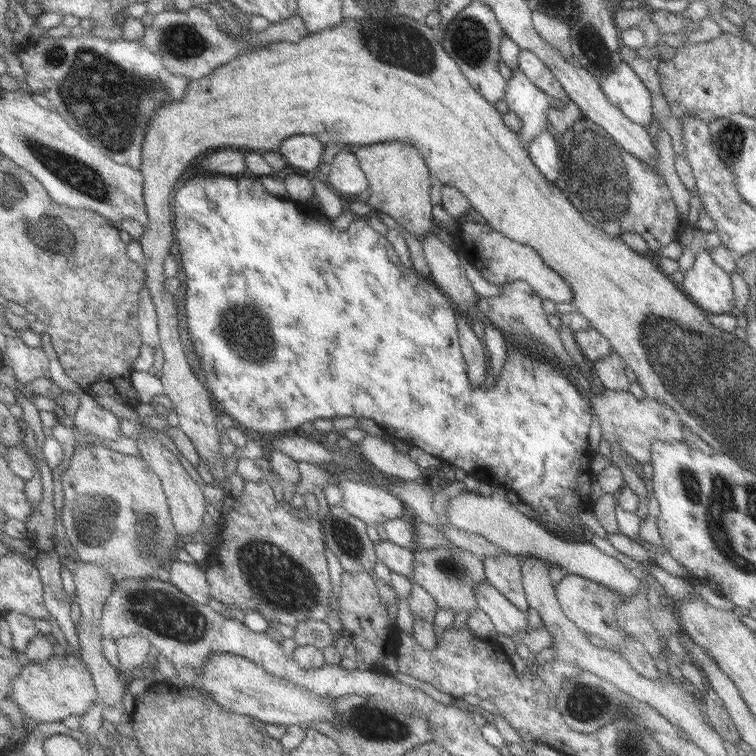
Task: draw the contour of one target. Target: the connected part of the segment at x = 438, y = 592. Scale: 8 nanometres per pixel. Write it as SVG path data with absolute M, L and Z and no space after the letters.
M431 547L429 549L416 549L412 551L413 561L411 561L411 582L420 586L431 598L433 602L437 604L437 608L441 610L451 610L453 614L457 615L458 612L473 613L476 609L475 602L475 588L477 584L480 584L485 580L484 568L482 560L478 559L470 552L461 550L457 547Z

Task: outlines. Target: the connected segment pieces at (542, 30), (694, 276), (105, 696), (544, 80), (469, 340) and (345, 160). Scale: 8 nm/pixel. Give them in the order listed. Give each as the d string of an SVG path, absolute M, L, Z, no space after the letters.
M533 12L531 14L531 23L533 29L537 31L539 37L547 42L547 45L563 54L563 57L571 57L571 34L566 23L559 18L550 16L549 14L541 14L541 12Z
M694 248L693 265L682 275L679 290L707 314L729 313L734 307L729 274L713 263L707 249Z
M63 555L61 562L73 576L75 582L76 600L78 601L81 618L80 622L76 623L76 636L79 644L79 658L89 668L94 678L94 684L98 691L98 697L107 706L112 708L123 701L123 696L127 693L128 686L125 682L121 682L120 672L113 667L109 660L104 656L102 646L102 631L100 628L103 617L103 608L105 608L105 600L111 596L112 589L116 581L115 576L109 572L109 568L105 566L97 566L97 564L87 564L83 561L72 561L67 556Z
M521 50L517 55L517 68L538 90L543 91L558 102L565 103L568 101L567 94L556 78L553 78L551 70L533 52Z
M457 312L457 336L462 359L465 360L465 368L467 368L467 380L469 386L479 386L479 384L482 386L485 372L484 344L482 339L477 338L471 330L469 319L465 320L459 315Z
M348 151L334 156L327 180L327 184L336 192L353 196L364 194L369 185L359 167L358 157Z

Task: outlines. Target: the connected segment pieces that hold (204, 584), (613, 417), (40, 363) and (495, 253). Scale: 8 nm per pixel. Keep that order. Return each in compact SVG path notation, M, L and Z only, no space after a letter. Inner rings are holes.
M174 558L168 566L169 581L195 602L209 604L211 600L208 572L195 563L187 563Z
M595 390L595 394L590 398L591 410L597 418L599 428L601 429L601 439L608 444L617 444L622 452L631 456L633 460L640 463L649 463L651 454L649 454L650 443L655 441L672 443L686 443L683 438L680 427L681 420L677 418L677 414L669 406L651 400L651 398L641 398L637 400L631 396L628 391L614 390Z
M8 337L7 348L9 358L13 362L13 370L21 384L43 377L51 380L49 358L42 347L27 346L19 337Z
M460 221L456 237L459 240L456 251L463 254L463 258L466 258L467 262L478 270L481 278L489 284L501 287L507 282L525 282L539 299L554 303L571 302L572 295L565 282L562 282L562 279L547 264L543 264L543 260L531 247L513 242L486 224L475 222Z

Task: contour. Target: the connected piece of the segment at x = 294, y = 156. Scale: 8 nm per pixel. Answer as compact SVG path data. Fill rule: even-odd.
M309 135L287 138L277 149L289 165L303 171L317 171L323 164L322 158L326 145Z

